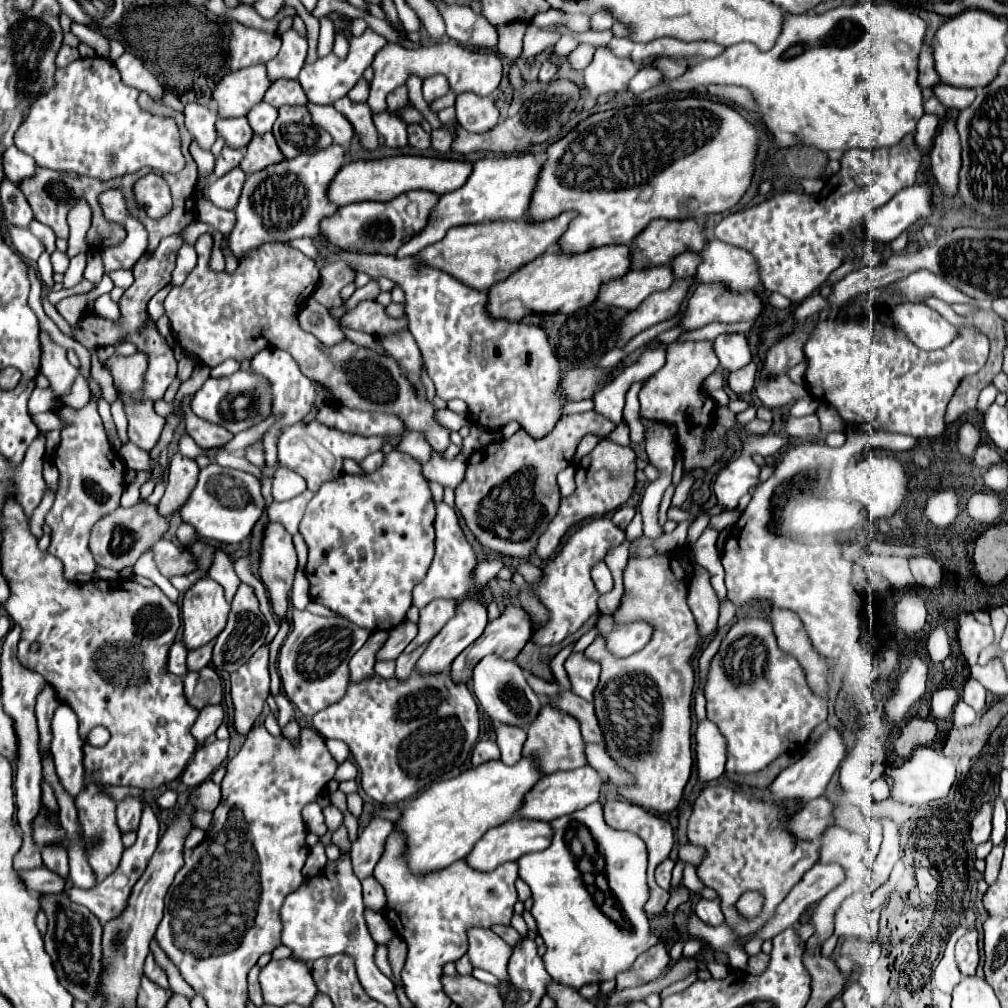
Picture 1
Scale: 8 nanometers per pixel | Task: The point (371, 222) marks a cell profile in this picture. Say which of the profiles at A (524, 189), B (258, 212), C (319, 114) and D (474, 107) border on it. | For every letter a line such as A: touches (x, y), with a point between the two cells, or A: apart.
A: touches (422, 227)
B: touches (323, 218)
C: apart
D: apart

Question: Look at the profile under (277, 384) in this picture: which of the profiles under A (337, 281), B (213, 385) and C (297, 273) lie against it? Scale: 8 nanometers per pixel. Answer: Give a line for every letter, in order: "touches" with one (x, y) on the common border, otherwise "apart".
A: apart
B: touches (269, 386)
C: touches (289, 355)

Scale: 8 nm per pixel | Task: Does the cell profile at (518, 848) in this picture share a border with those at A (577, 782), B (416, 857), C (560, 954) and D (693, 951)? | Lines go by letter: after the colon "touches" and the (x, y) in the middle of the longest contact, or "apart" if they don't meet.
A: touches (533, 819)
B: touches (486, 833)
C: touches (542, 849)
D: apart

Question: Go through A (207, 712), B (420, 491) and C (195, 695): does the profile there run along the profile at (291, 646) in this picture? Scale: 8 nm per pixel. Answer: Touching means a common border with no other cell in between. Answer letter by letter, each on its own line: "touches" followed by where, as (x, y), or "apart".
A: apart
B: touches (354, 623)
C: apart

